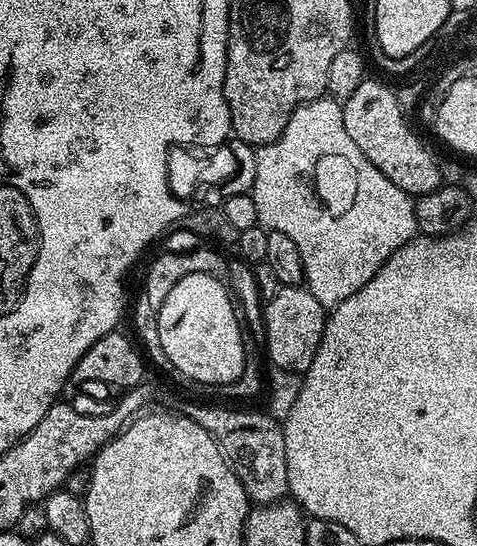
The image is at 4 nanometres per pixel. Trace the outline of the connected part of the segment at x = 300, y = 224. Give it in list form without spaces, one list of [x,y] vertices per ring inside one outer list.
[[[330,95],[298,105],[285,131],[276,141],[258,146],[255,158],[257,179],[250,196],[258,224],[293,239],[301,251],[305,288],[325,307],[349,299],[391,254],[417,236],[412,194],[389,183],[361,155],[345,131],[342,104]]]

